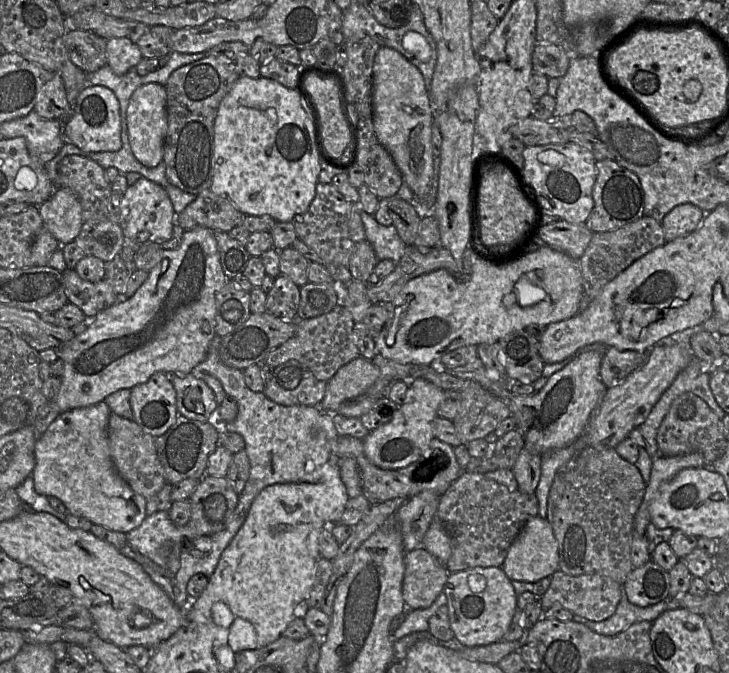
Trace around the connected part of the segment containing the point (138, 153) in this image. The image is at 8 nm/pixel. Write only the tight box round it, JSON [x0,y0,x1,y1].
[126,83,168,167]

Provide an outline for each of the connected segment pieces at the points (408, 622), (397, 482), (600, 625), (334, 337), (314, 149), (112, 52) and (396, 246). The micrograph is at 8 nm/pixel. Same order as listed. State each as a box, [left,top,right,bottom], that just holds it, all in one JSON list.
[[392,591,447,640],[333,435,464,504],[572,589,668,636],[265,304,360,382],[210,75,322,222],[106,38,142,75],[358,206,406,263]]

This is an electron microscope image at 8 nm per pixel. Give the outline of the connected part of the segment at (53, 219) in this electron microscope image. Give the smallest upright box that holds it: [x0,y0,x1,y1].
[38,187,84,245]

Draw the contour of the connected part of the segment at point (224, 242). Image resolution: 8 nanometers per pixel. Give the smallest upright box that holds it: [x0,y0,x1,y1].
[214,231,251,279]

